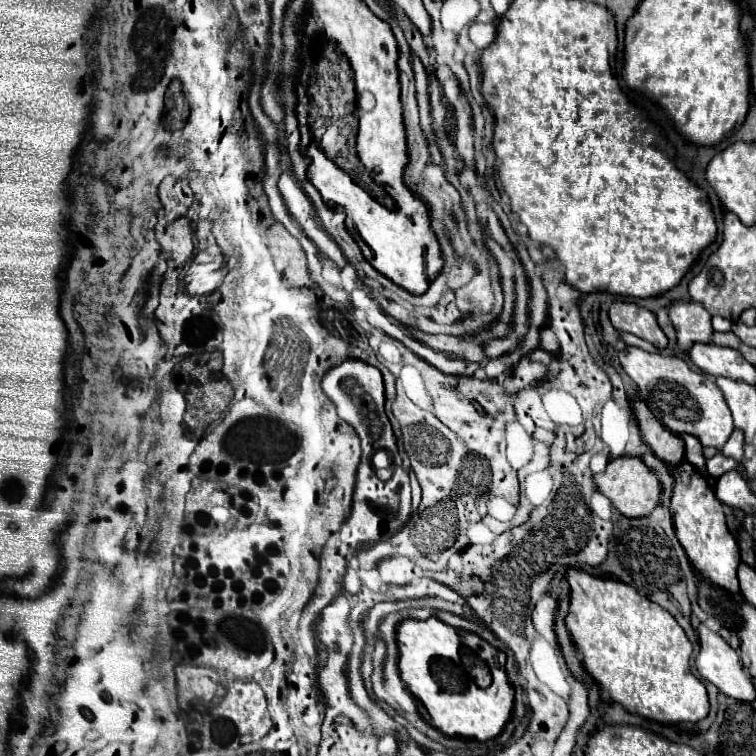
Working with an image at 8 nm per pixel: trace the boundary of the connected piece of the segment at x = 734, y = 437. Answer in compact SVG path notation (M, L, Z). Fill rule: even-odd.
M737 428L737 430L733 430L731 432L731 436L729 436L729 440L727 440L727 444L723 446L723 454L727 456L727 458L733 458L737 464L743 460L741 456L743 456L743 448L745 448L745 440L743 440L743 432Z

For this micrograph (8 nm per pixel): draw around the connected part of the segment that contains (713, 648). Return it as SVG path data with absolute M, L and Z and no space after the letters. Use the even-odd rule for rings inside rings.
M699 624L697 634L701 644L701 652L695 660L697 672L705 680L713 682L725 696L743 702L755 698L753 680L743 672L739 654L717 632L711 632L705 624Z

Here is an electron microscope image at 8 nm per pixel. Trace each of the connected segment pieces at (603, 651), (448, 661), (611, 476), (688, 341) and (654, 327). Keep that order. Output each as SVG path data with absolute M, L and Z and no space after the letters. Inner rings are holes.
M569 568L565 572L565 582L569 584L569 612L565 616L565 626L575 648L583 656L585 670L597 680L601 690L611 696L611 700L625 706L631 714L639 714L661 724L699 722L707 716L707 690L691 674L689 668L691 644L683 628L667 610L643 598L633 586L621 580L591 576L589 572L579 568Z
M407 618L395 628L397 650L399 650L399 674L405 682L407 690L419 700L419 704L427 710L427 720L439 732L451 738L475 738L485 742L501 734L503 726L511 718L513 710L513 688L505 674L505 654L495 650L489 642L461 628L453 628L439 618L415 620Z
M621 456L621 458L613 458L605 472L601 474L595 474L593 476L595 484L597 484L597 490L601 494L605 494L611 504L627 518L643 518L643 516L649 516L651 510L659 504L659 496L661 496L661 486L659 486L659 480L655 478L655 472L649 470L643 460L639 458L633 458L633 456Z
M673 302L669 320L675 326L681 350L689 350L693 342L711 342L711 314L699 302Z
M613 302L609 308L609 318L617 332L635 334L651 342L659 350L667 348L667 336L659 328L655 314L649 312L647 308L631 302Z

